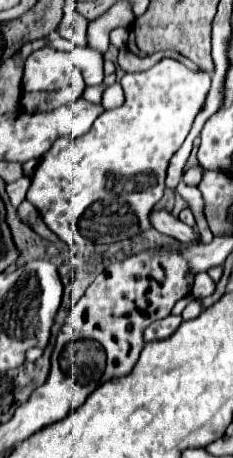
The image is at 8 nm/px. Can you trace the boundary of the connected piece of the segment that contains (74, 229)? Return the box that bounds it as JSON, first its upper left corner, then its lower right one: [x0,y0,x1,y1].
[26,58,210,244]

